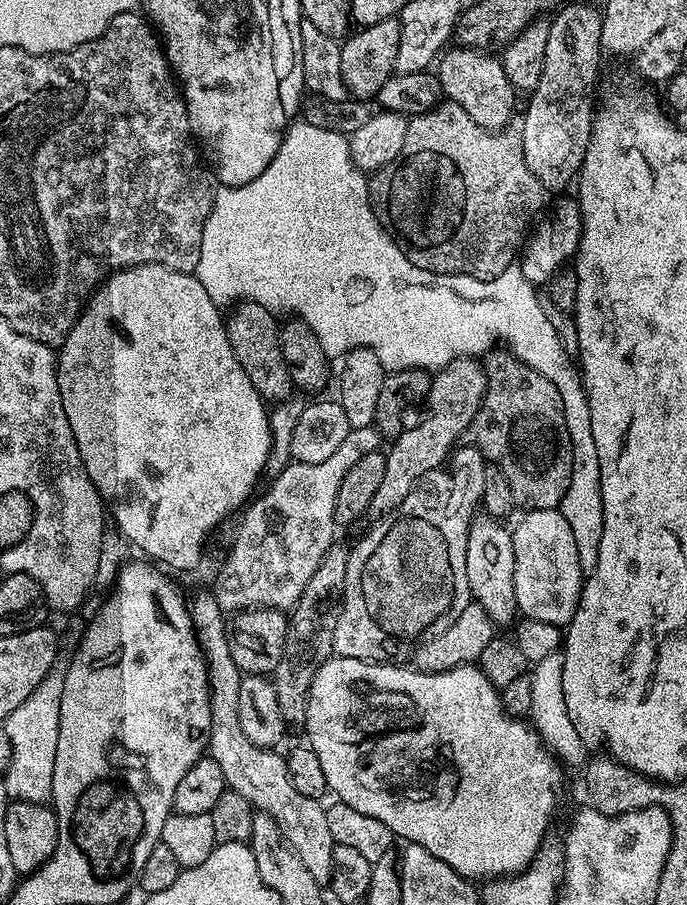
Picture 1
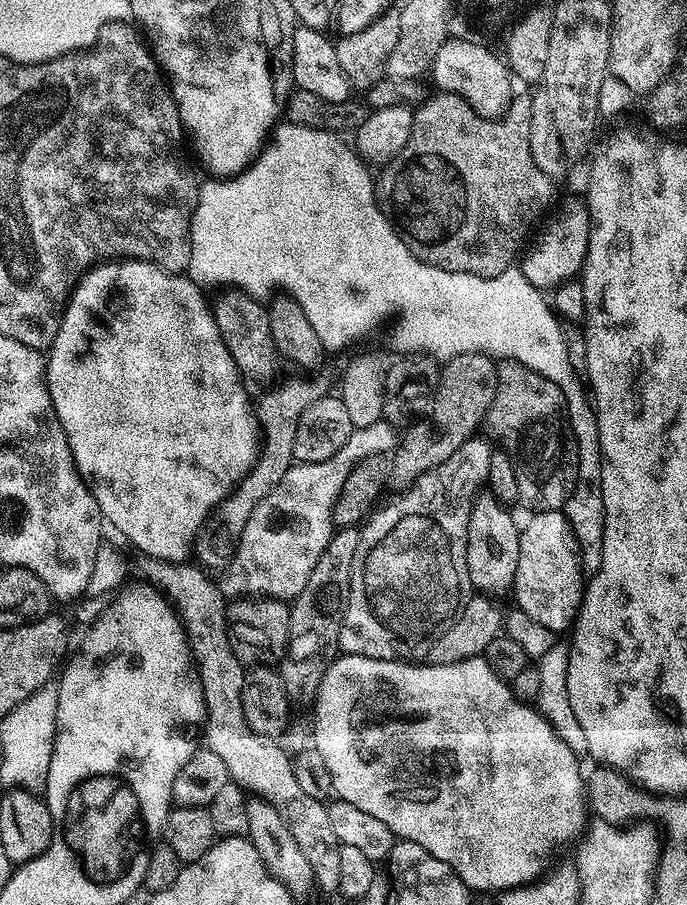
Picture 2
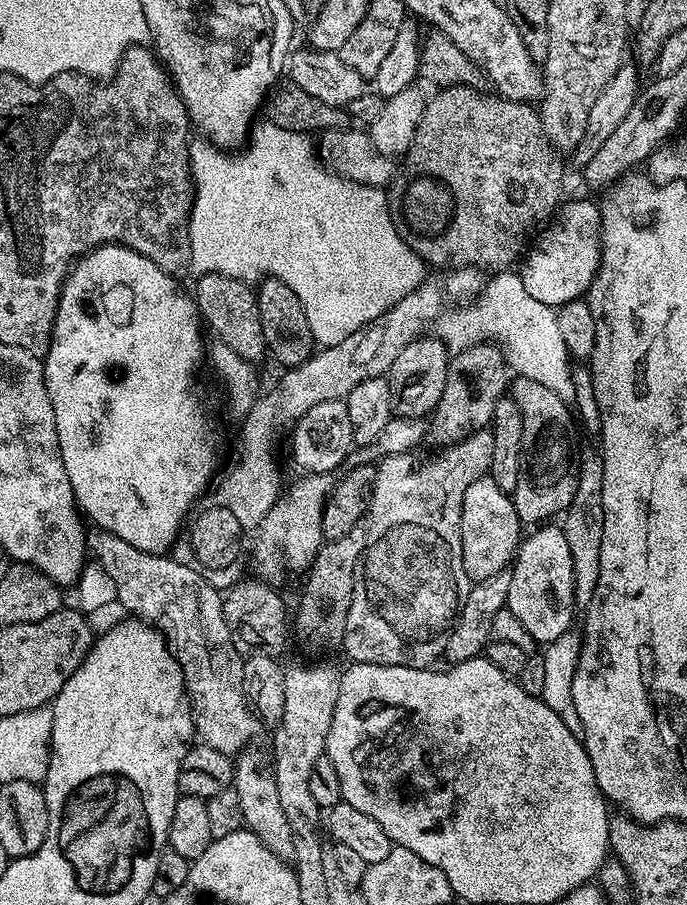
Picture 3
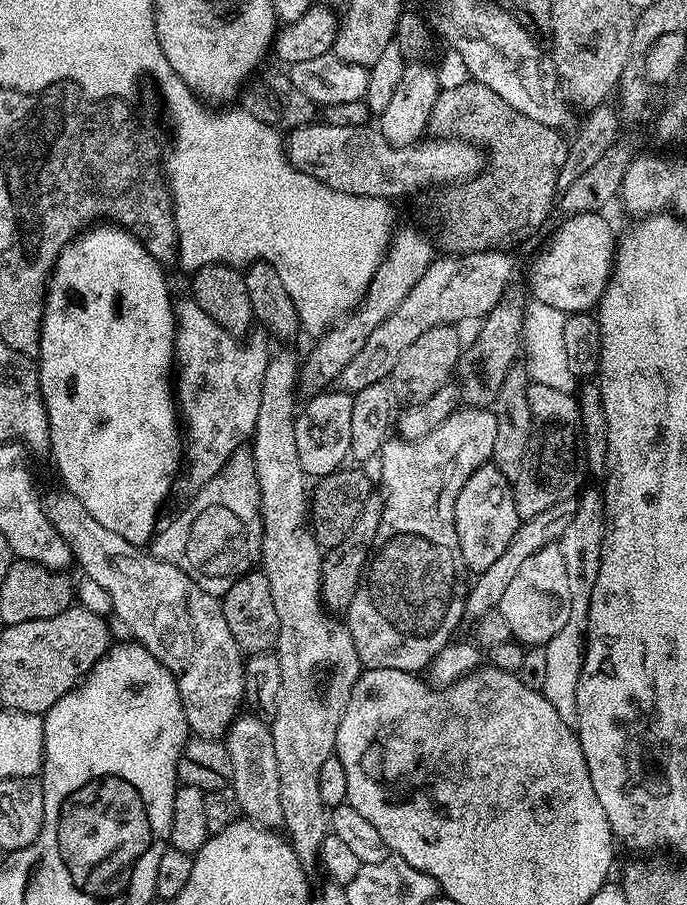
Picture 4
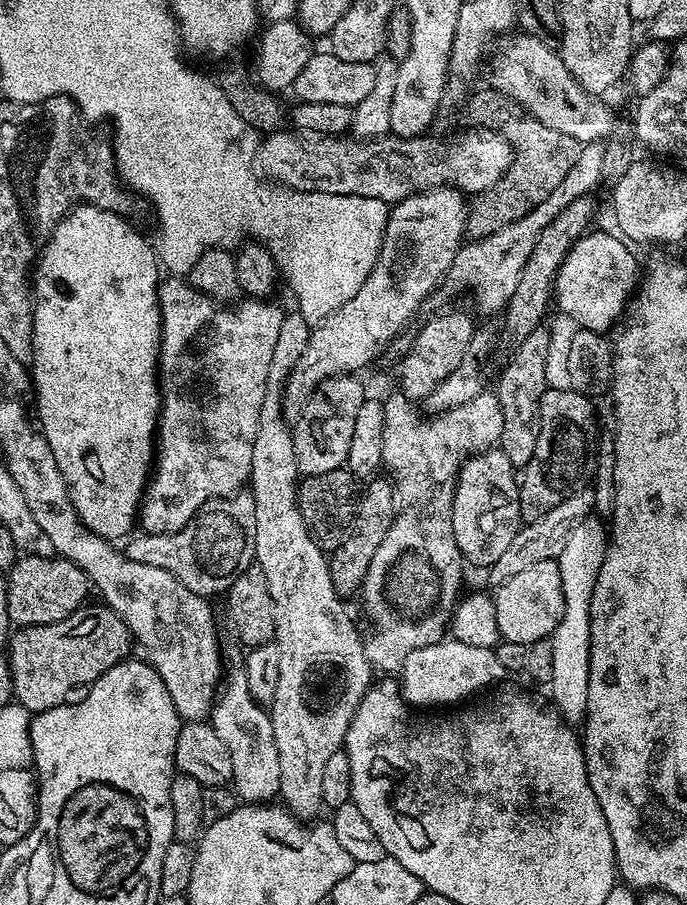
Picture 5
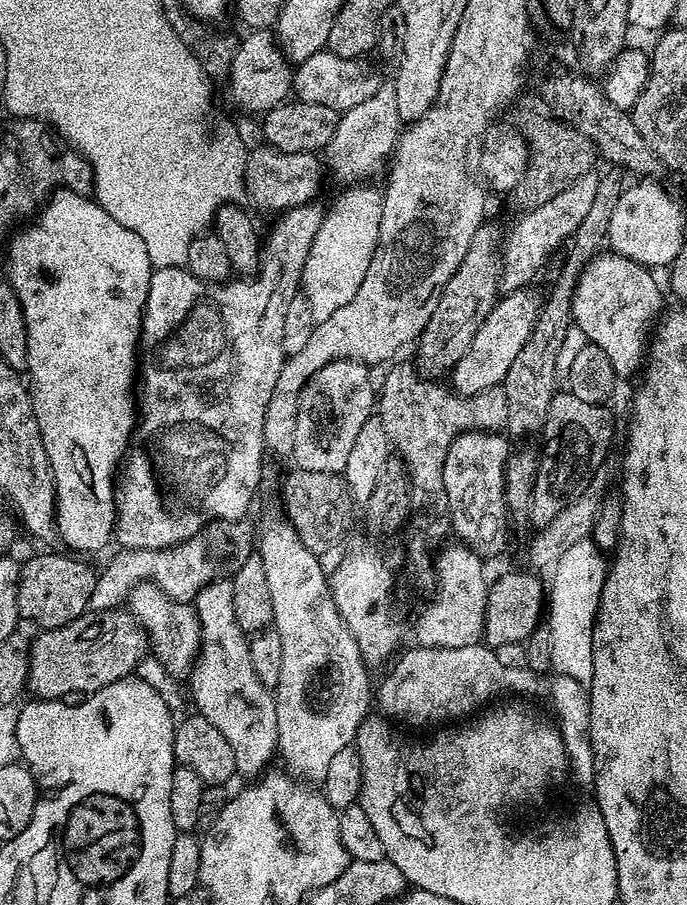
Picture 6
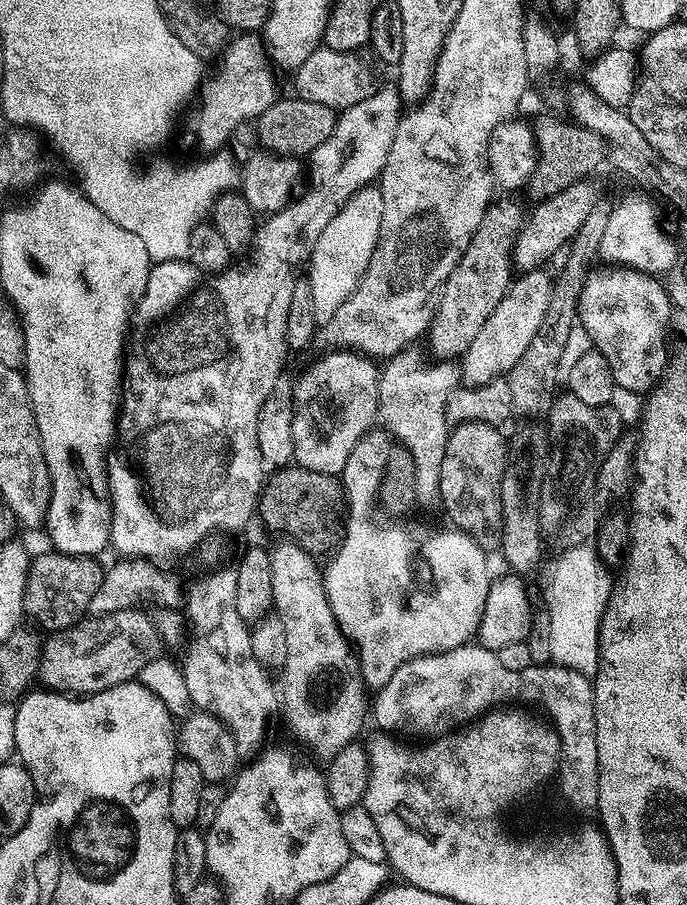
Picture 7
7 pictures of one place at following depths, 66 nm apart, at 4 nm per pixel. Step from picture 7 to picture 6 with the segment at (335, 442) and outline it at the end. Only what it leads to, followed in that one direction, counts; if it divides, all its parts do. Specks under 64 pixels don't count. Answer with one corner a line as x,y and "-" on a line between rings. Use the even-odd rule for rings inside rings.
335,360
322,366
322,370
318,370
314,378
306,382
302,398
298,402
298,418
294,426
294,450
291,459
296,460
296,468
343,473
346,458
350,458
350,449
354,447
354,441
358,439
362,426
366,426
366,422
373,419
374,409
378,404
378,392
374,384
372,388
368,372
369,365
359,364
357,360

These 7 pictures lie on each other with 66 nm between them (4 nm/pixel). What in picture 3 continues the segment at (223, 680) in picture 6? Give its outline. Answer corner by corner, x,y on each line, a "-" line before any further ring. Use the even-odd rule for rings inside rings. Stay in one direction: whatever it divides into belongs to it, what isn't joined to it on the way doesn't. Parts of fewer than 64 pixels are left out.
241,751
234,760
234,786
242,805
244,827
253,832
262,846
271,850
279,860
291,861
296,855
294,834
290,830
290,821
282,811
282,801
278,798
273,765
267,755
264,757
260,752
250,751

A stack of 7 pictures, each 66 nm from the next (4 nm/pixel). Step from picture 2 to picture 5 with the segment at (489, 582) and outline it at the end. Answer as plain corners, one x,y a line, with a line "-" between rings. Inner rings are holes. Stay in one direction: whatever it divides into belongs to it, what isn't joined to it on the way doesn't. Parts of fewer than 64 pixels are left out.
498,446
469,456
460,465
452,503
454,538
461,557
481,570
491,568
510,546
514,534
522,527
519,504
519,483
510,458

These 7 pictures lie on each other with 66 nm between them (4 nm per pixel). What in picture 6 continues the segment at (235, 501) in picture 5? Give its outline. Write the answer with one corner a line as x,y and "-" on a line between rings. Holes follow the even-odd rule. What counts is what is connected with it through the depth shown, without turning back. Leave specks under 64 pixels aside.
214,520
186,542
173,544
171,548
153,550
121,547
120,552
113,554
112,561
104,569
99,569
94,594
90,594
89,609
93,612
106,612
109,608
121,607
122,593
143,580
159,585
178,602
192,604
203,588
217,580
229,579
238,570
238,566
246,562
246,558
253,556
254,532
246,525
239,520

